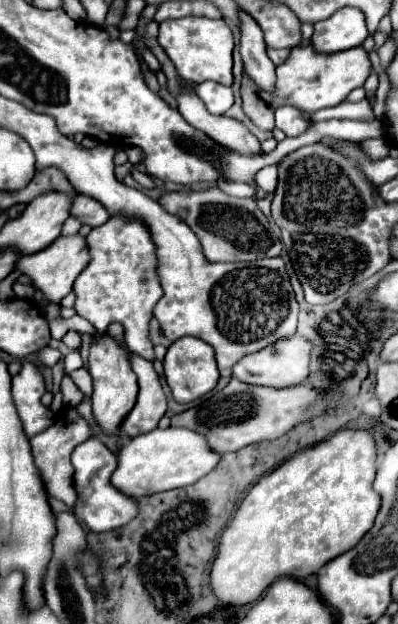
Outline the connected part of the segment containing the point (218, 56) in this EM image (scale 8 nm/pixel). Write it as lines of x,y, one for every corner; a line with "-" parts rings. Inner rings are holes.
185,17
185,19
167,19
159,25
159,45
165,49
177,73
185,81
203,83
203,81
217,81
221,85
233,83
233,33
223,19
201,19
201,17

